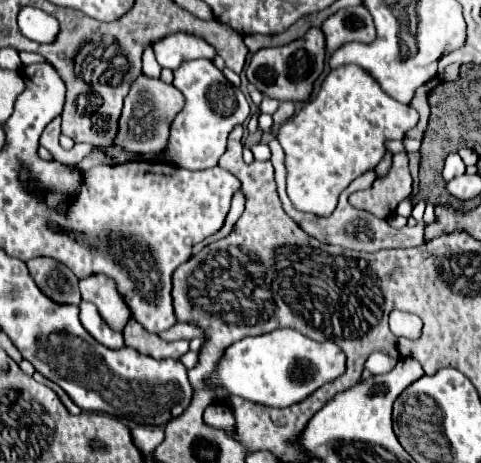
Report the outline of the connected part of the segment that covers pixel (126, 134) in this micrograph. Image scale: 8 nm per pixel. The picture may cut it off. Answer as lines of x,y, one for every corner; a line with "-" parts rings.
140,75
132,83
130,93
124,99
124,111
120,117
120,131
118,131
118,141
116,141
118,147
108,149
108,153
118,163
124,163
126,157
120,149
136,151
140,155
162,151
170,137
170,123
174,121
174,115
178,115
178,111
182,111
182,107
184,107
184,95
174,85
168,85
162,79
152,79
152,77

